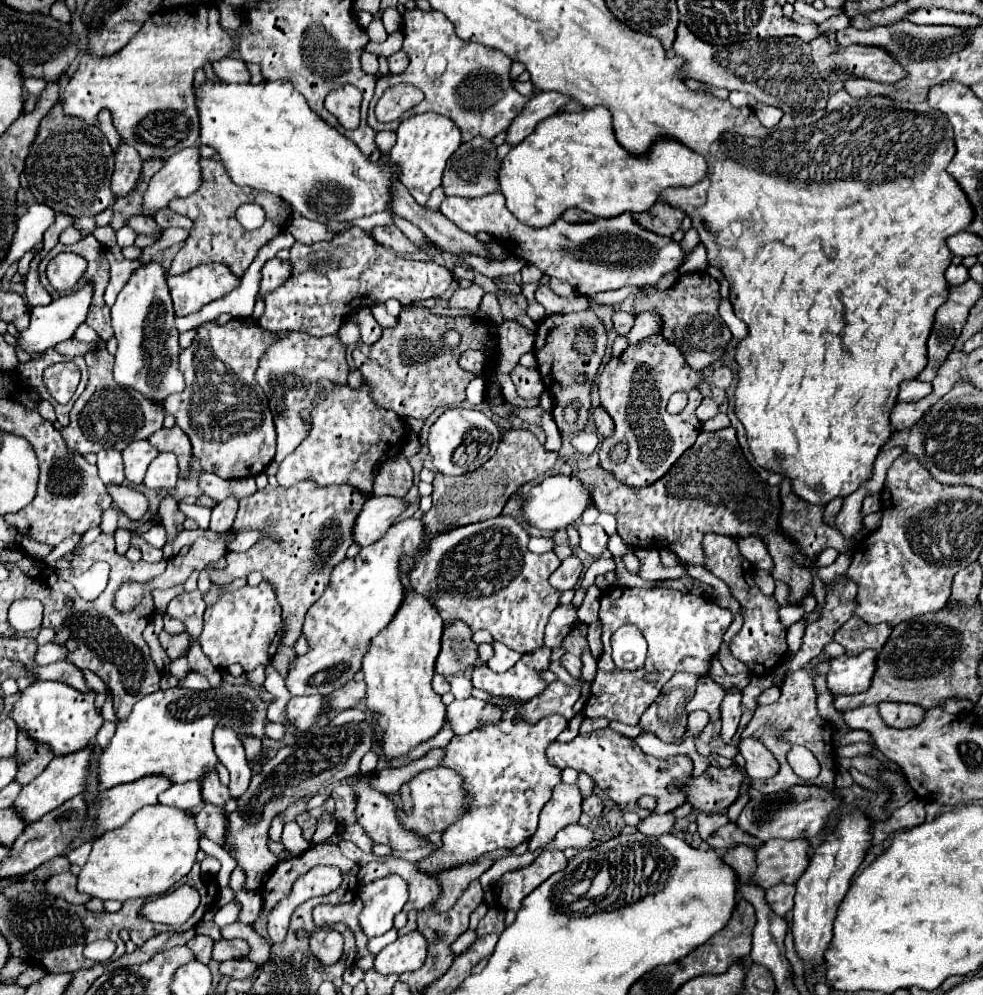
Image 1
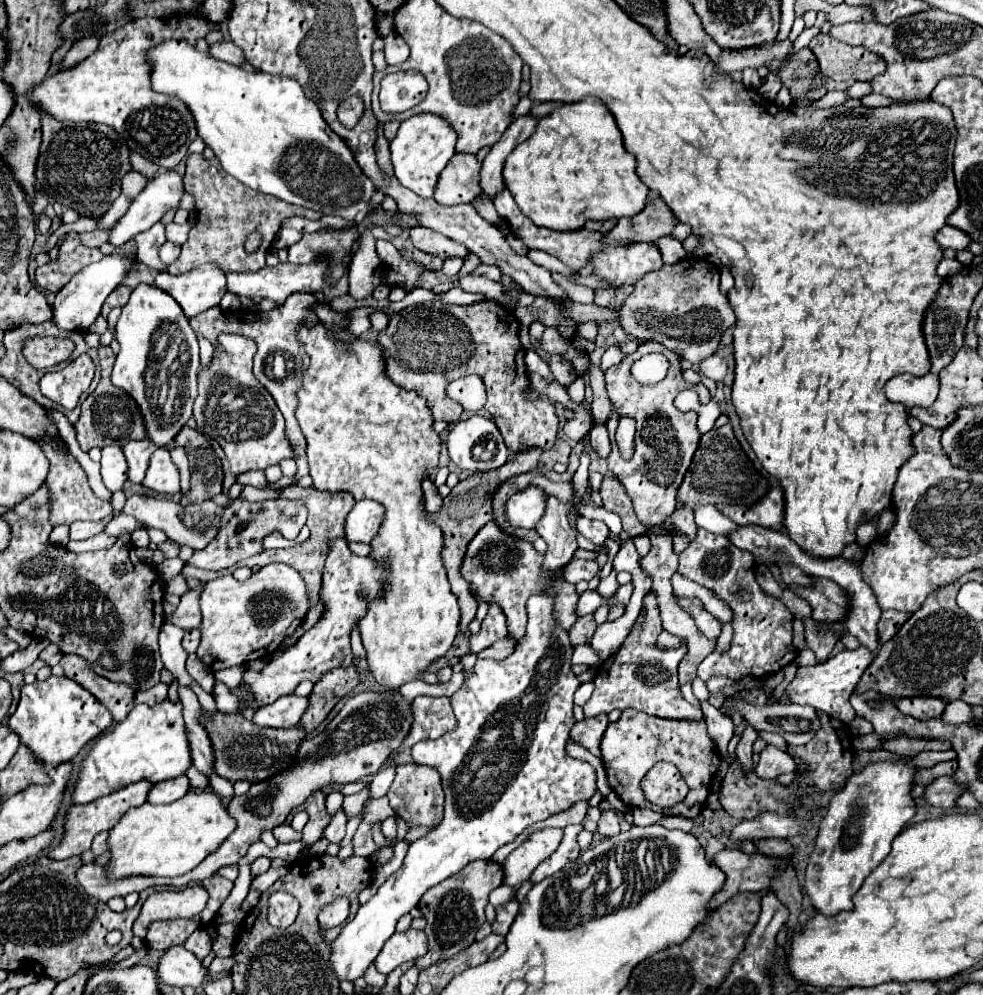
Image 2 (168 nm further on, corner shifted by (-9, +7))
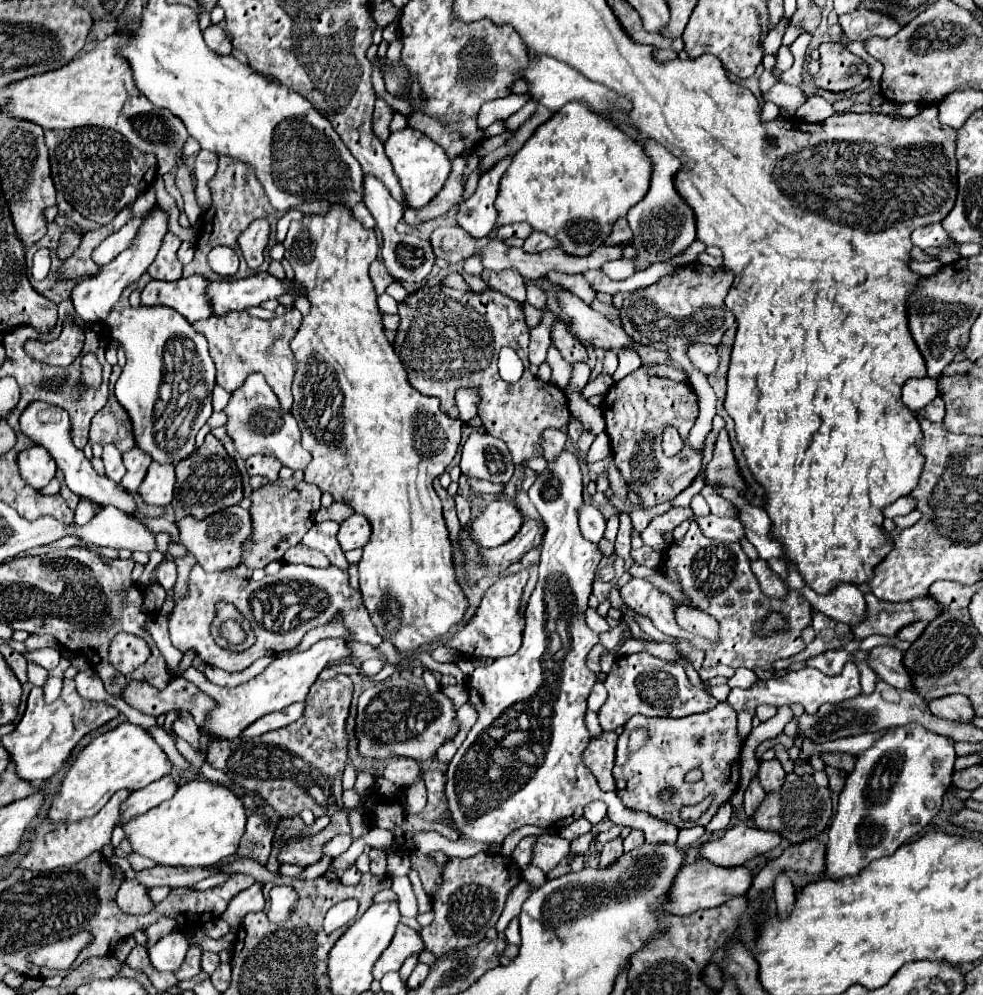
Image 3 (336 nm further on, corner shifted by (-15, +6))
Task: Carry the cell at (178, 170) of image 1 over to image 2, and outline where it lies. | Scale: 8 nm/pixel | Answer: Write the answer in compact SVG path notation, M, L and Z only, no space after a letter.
M175 170L155 176L153 182L147 182L141 194L131 202L127 214L111 228L107 242L113 246L127 244L137 234L159 222L167 210L177 206L183 192L183 178Z

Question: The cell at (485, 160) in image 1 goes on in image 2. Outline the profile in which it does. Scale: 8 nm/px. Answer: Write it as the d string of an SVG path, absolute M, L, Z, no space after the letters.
M455 154L439 176L433 200L443 206L471 204L481 194L477 170L481 170L481 162L475 156Z

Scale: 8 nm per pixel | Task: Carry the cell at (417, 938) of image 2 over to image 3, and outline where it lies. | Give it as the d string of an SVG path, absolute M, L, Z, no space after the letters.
M399 925L391 945L387 947L387 953L383 953L379 957L379 961L375 963L373 977L381 979L389 971L399 971L403 961L409 955L419 955L423 949L425 949L425 945L423 945L419 933L407 925Z

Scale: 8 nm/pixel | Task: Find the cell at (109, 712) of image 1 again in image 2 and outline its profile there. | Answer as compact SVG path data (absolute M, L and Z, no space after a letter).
M162 682L146 691L138 691L134 704L146 703L150 707L161 702L168 696L168 686Z

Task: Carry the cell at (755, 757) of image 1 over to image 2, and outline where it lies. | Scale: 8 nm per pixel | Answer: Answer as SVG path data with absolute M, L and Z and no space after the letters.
M767 746L755 764L755 774L763 780L773 780L785 772L795 772L793 758L775 746Z

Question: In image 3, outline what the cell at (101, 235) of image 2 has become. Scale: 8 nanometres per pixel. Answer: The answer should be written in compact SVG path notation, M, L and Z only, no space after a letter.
M67 231L67 233L61 237L61 243L59 243L57 255L59 255L61 259L67 259L67 257L71 257L71 253L77 249L79 241L81 241L81 235L79 235L79 233Z

